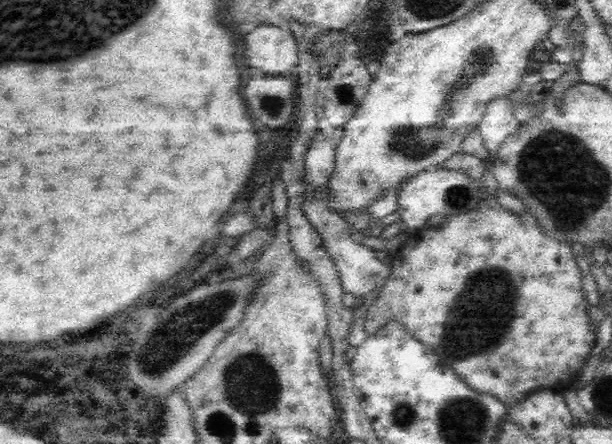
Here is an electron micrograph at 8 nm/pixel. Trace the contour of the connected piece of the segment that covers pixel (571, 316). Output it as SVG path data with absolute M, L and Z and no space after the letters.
M484 204L479 209L471 212L463 211L444 215L435 220L432 225L423 225L420 229L411 232L408 242L402 246L400 251L389 258L390 269L388 275L380 285L376 299L372 299L366 305L364 311L364 329L372 333L382 321L391 318L392 314L404 318L421 342L427 343L431 350L439 357L445 366L448 366L470 389L480 395L487 395L506 404L520 405L530 398L538 389L554 385L554 383L565 383L575 381L581 369L582 358L596 345L596 334L590 326L586 302L582 296L580 286L580 269L574 260L576 246L560 238L550 229L545 229L538 223L538 219L532 213L512 214L502 207L493 204Z

